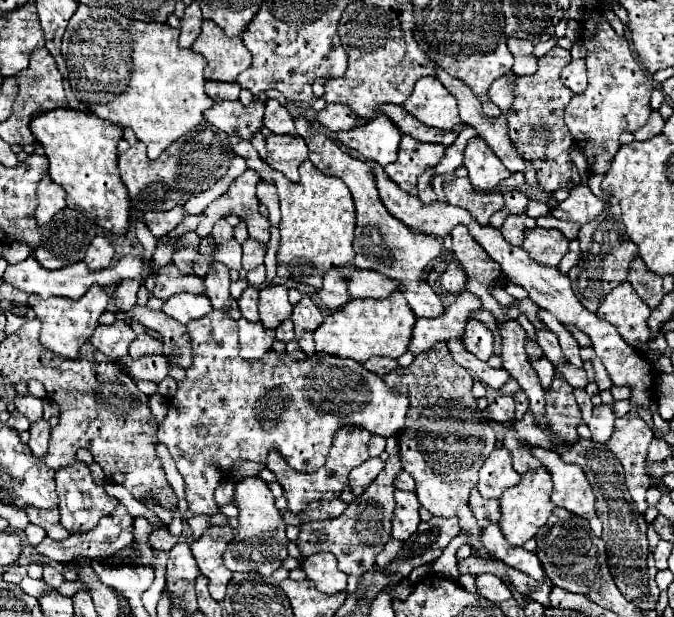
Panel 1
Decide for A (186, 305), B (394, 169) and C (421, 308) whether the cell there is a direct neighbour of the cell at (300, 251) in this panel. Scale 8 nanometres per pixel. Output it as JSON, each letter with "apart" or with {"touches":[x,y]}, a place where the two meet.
{"A":"apart","B":"apart","C":{"touches":[351,197]}}

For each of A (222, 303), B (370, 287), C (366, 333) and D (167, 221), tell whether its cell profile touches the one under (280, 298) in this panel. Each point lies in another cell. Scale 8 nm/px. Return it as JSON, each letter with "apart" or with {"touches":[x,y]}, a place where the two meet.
{"A":"apart","B":"apart","C":"apart","D":"apart"}

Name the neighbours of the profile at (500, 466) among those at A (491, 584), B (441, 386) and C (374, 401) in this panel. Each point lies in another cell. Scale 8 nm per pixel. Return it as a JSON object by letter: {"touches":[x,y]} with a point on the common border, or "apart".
{"A":"apart","B":{"touches":[481,466]},"C":"apart"}

